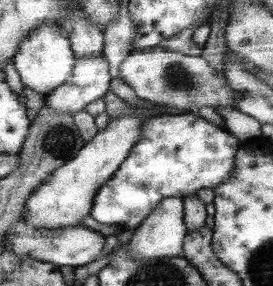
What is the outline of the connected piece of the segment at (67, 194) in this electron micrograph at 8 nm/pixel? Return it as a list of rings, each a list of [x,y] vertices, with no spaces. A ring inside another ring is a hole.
[[[135,110],[129,116],[120,115],[119,118],[111,118],[106,128],[101,130],[91,143],[87,143],[71,161],[56,169],[27,200],[25,220],[29,226],[35,230],[61,230],[65,227],[81,226],[81,221],[87,215],[92,215],[94,199],[98,191],[117,173],[119,166],[128,158],[131,147],[138,140],[140,123],[145,118],[137,118]]]

